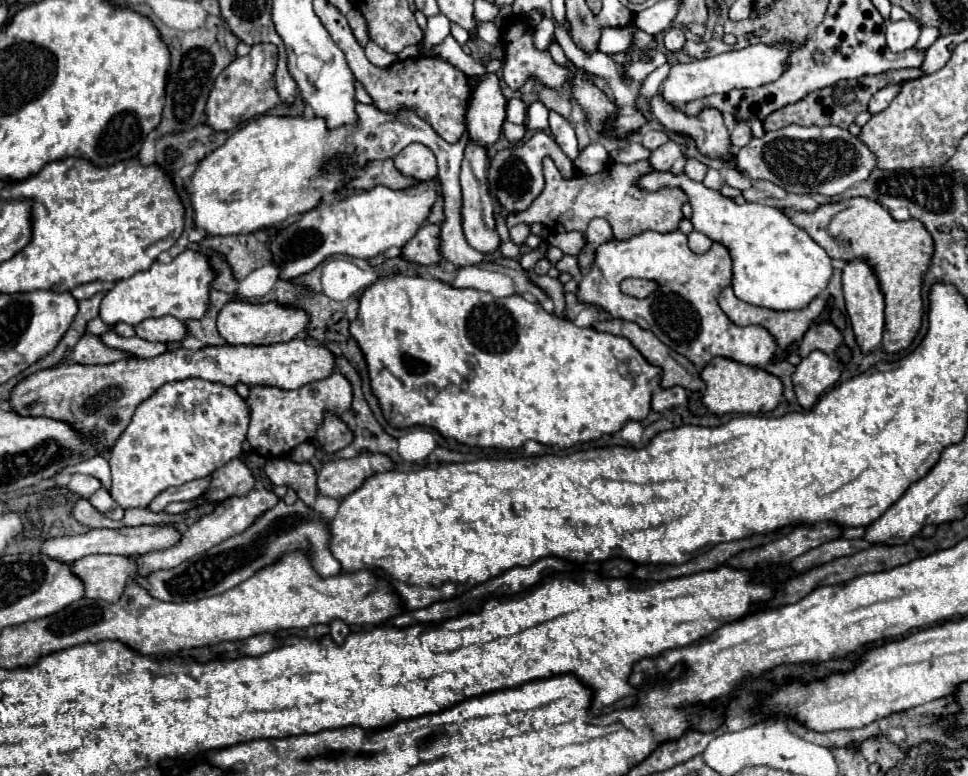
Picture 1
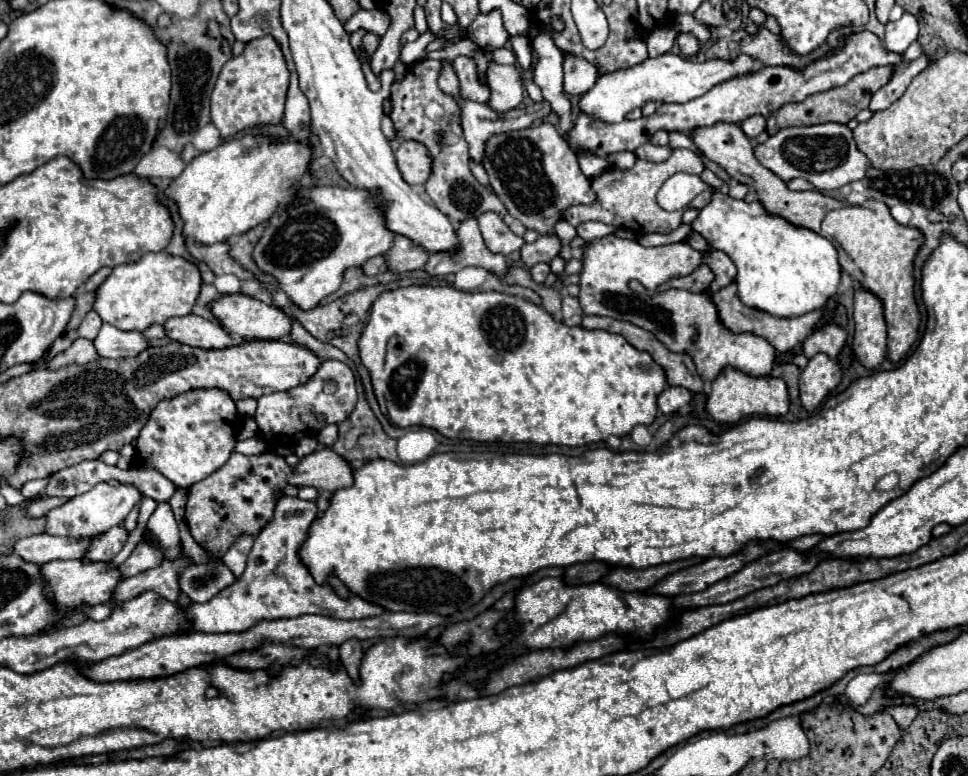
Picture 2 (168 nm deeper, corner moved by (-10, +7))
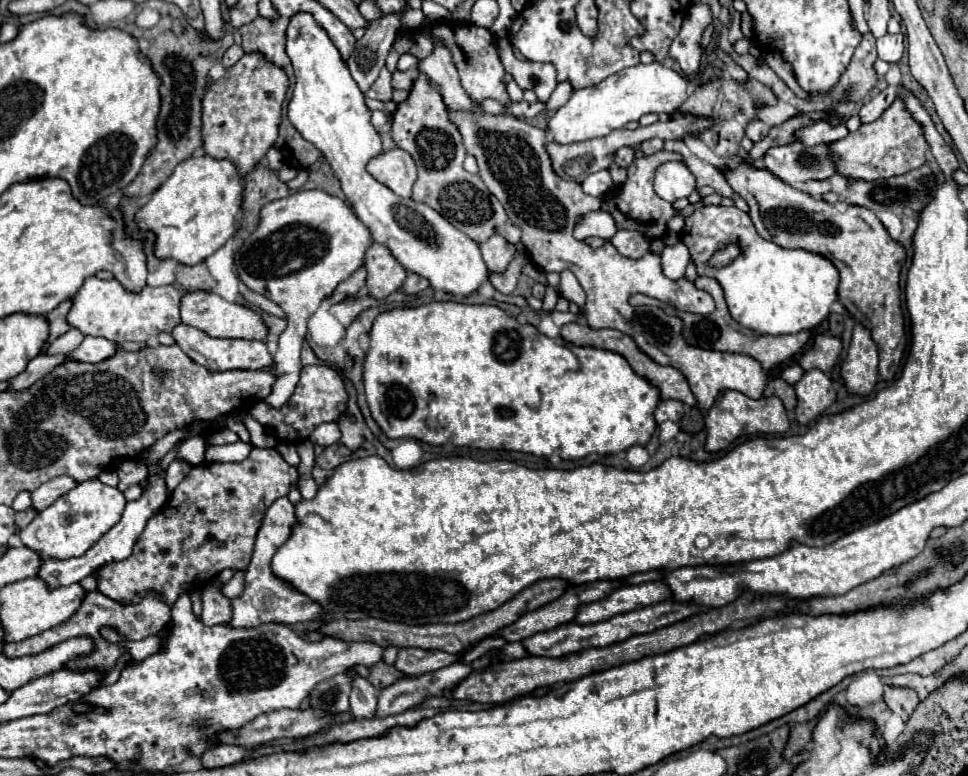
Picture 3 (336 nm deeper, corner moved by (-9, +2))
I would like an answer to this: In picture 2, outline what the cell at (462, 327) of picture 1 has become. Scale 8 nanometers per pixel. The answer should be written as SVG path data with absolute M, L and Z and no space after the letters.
M412 285L412 287L400 287L396 291L382 293L372 309L370 309L370 321L358 341L360 345L360 357L364 367L370 371L374 395L378 399L380 411L390 419L390 423L396 427L414 427L422 425L428 429L436 429L444 437L450 439L472 439L472 441L502 441L502 443L536 443L536 445L570 445L570 447L582 447L588 443L600 443L606 441L610 435L624 437L628 435L636 425L650 425L656 419L658 407L656 399L666 387L666 375L660 365L652 361L652 357L644 351L634 349L622 335L606 333L606 331L588 331L584 327L566 327L560 321L554 321L542 307L512 297L498 291L478 291L478 293L466 293L458 291L454 287L430 287L430 285Z

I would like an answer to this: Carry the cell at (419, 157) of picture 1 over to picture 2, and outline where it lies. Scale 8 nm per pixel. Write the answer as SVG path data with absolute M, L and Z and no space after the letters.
M402 141L398 151L394 153L396 165L404 177L404 181L412 187L420 187L426 183L432 171L432 159L428 149L418 141Z

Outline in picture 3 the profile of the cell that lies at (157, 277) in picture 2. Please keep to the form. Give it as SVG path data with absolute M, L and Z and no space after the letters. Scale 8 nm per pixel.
M91 276L73 298L73 308L67 314L67 322L89 336L103 336L113 342L147 342L151 336L171 332L177 324L181 324L179 308L183 296L185 290L175 284L155 288L143 286L141 292L131 292L117 278L99 280Z

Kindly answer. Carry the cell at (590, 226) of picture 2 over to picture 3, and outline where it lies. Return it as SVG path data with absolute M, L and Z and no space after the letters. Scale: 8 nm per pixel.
M619 230L611 242L627 258L641 258L649 250L647 238L635 230Z

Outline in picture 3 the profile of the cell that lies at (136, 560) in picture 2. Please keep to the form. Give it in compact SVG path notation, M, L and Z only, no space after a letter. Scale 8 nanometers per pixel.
M253 448L243 462L203 462L199 466L193 466L187 478L165 502L165 506L147 522L143 534L133 546L131 556L121 562L101 566L95 572L99 584L97 590L119 602L135 602L135 598L143 598L147 590L157 590L167 598L167 604L173 604L183 590L199 590L207 584L205 580L217 576L225 568L245 570L253 554L255 534L259 532L263 514L277 498L287 496L291 486L297 484L299 470L295 466L289 466L277 450Z

